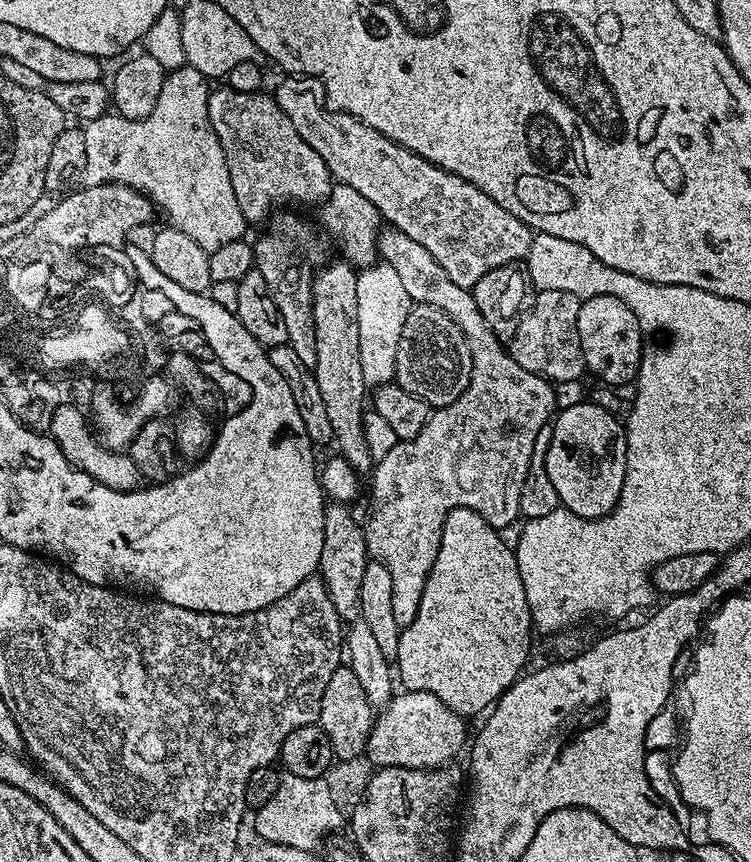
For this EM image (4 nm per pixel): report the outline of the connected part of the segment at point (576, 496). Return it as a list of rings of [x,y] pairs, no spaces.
[[[588,403],[559,409],[558,415],[551,421],[552,437],[546,450],[546,474],[550,474],[550,483],[554,485],[554,490],[558,490],[563,507],[583,520],[597,520],[614,510],[622,494],[622,482],[626,478],[628,433],[625,425],[616,421],[614,413],[607,412],[600,404]]]

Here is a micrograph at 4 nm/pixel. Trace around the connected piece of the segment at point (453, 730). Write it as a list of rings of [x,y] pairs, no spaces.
[[[400,690],[392,697],[392,701],[379,709],[373,719],[366,760],[369,765],[381,768],[442,768],[453,763],[452,760],[460,751],[465,751],[468,732],[464,729],[465,717],[459,716],[450,706],[446,706],[434,694],[425,692],[409,692]]]

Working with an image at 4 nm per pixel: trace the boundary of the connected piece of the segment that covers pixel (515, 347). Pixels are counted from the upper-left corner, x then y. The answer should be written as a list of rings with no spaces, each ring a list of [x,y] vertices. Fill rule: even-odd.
[[[566,290],[536,292],[510,341],[514,362],[518,362],[522,370],[530,370],[553,382],[580,380],[586,372],[582,342],[578,338],[578,310],[581,303],[574,294],[566,294]]]

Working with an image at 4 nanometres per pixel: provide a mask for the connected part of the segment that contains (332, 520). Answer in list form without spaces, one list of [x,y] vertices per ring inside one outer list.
[[[325,503],[322,554],[318,569],[318,575],[330,594],[330,602],[334,602],[334,610],[344,622],[351,621],[357,615],[360,607],[358,590],[362,590],[362,573],[365,572],[370,559],[364,537],[364,524],[356,521],[356,516],[350,508],[347,503]]]

